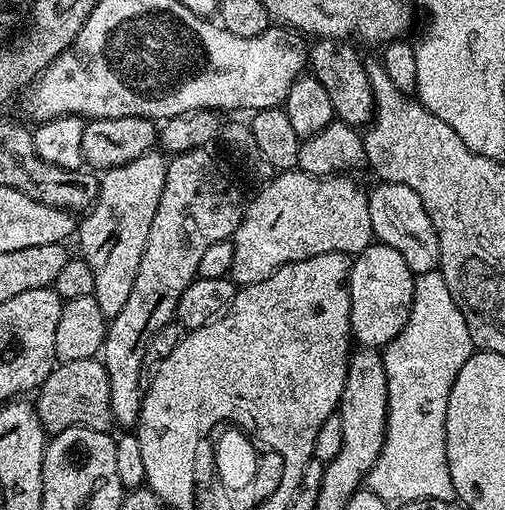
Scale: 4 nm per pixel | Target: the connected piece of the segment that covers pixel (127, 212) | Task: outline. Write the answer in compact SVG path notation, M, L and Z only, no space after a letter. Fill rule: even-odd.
M151 151L140 155L140 159L132 159L132 163L105 170L98 183L98 198L77 222L76 241L82 244L80 257L88 263L88 267L92 267L94 275L92 296L96 303L100 303L100 311L107 319L120 315L124 303L128 303L132 283L136 283L136 271L140 271L140 259L144 259L144 247L148 247L148 231L152 231L152 219L156 215L156 207L160 207L160 195L164 195L167 160L165 152Z

